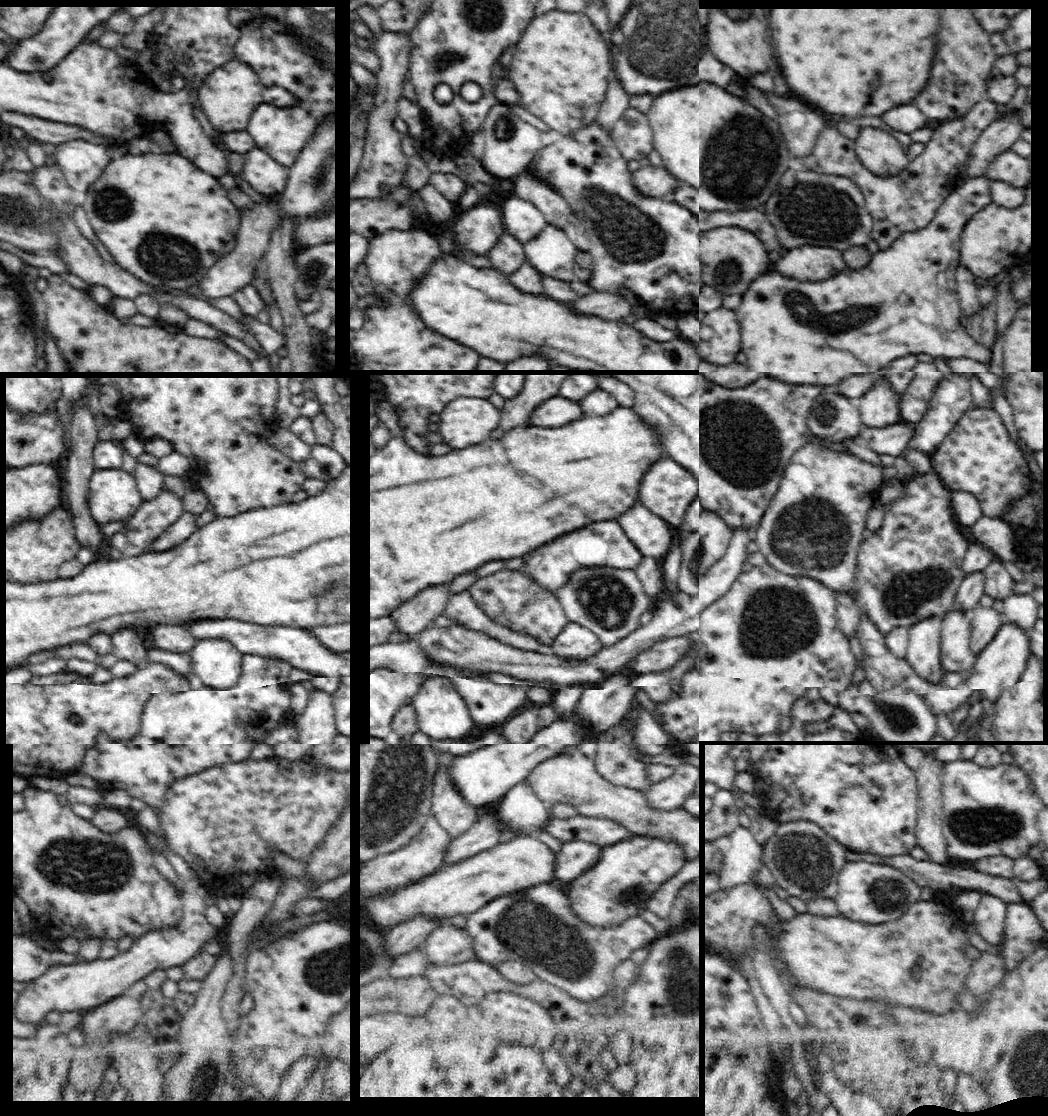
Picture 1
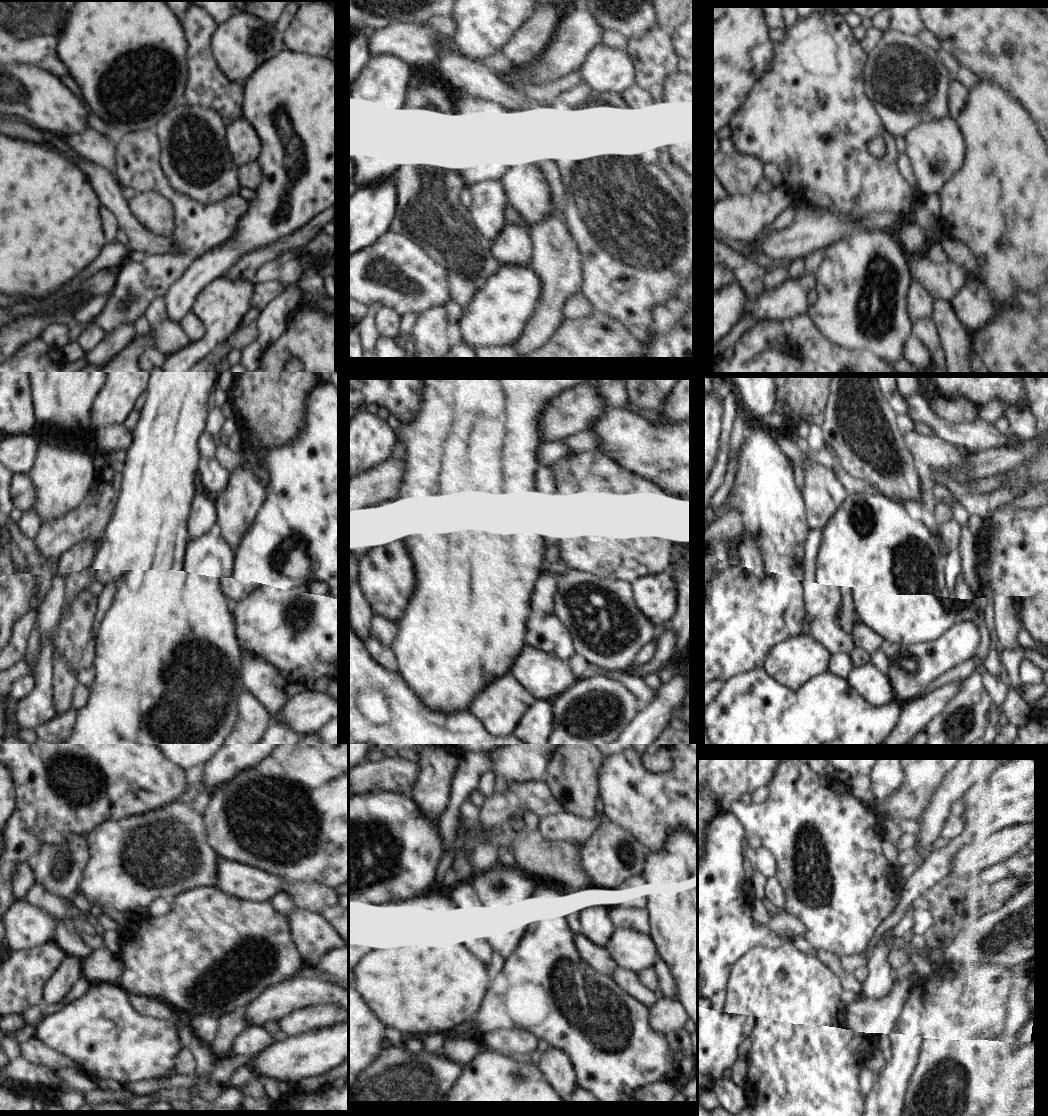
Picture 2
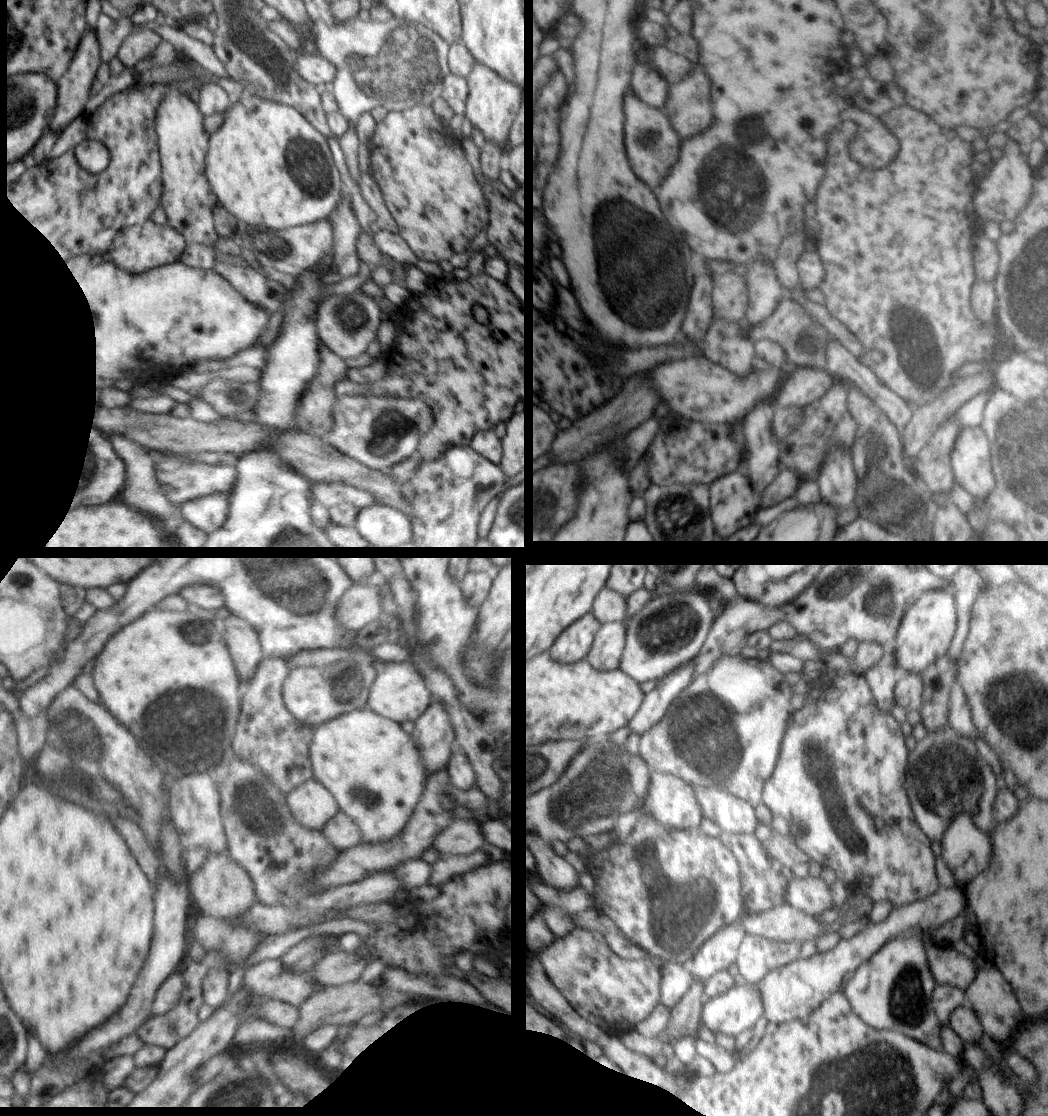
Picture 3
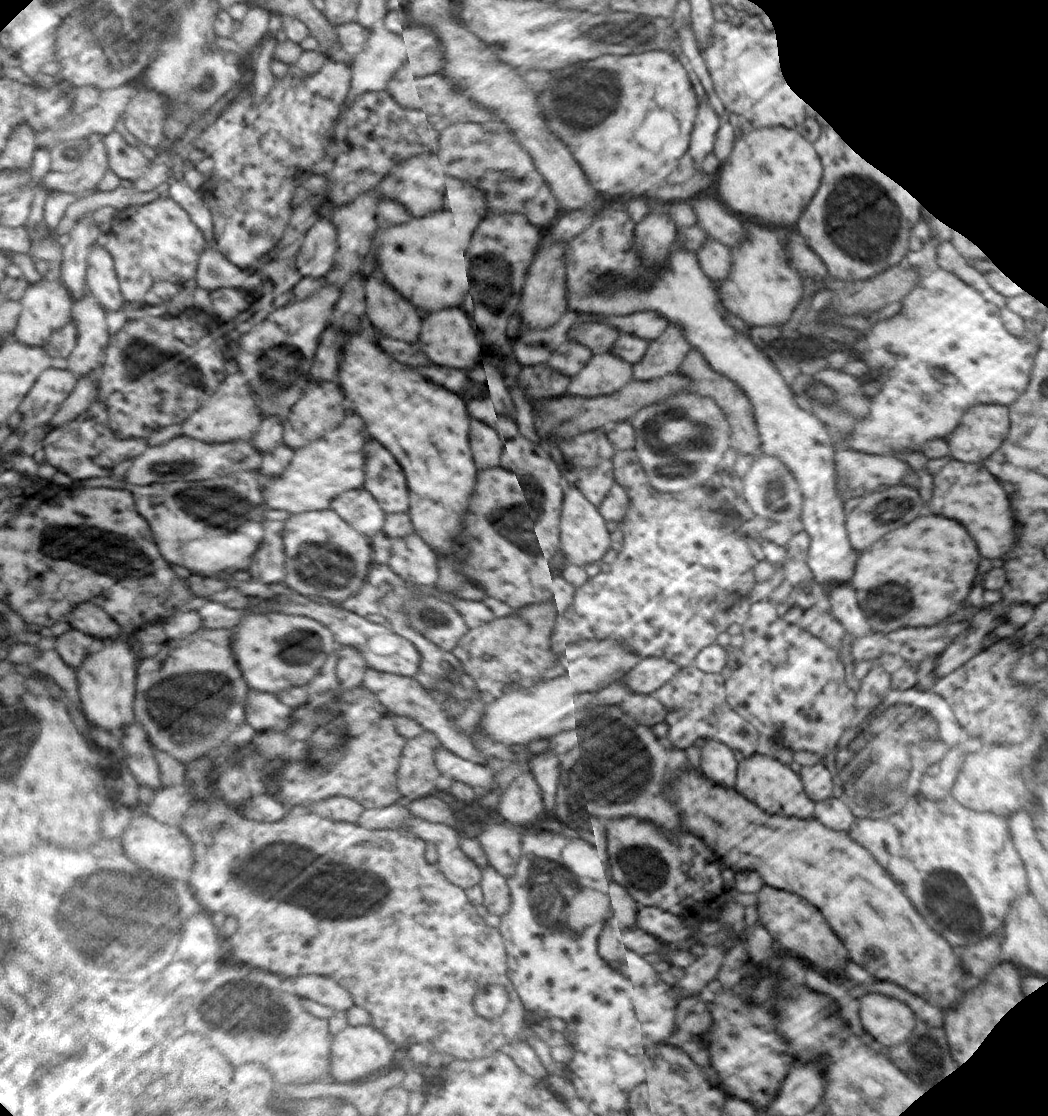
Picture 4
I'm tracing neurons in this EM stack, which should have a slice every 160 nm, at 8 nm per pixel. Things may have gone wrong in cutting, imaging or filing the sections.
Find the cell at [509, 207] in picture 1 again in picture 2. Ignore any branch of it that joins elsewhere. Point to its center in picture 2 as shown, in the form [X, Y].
[596, 925]

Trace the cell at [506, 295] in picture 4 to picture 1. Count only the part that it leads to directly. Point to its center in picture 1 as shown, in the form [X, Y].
[731, 258]

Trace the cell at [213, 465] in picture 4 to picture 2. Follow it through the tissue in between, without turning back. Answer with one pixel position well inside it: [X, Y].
[313, 896]

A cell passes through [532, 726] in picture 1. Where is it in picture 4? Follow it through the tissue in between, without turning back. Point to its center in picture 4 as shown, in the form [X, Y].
[350, 666]

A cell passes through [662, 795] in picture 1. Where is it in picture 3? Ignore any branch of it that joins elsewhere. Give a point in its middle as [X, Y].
[882, 677]

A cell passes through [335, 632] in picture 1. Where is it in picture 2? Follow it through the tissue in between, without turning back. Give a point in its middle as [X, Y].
[252, 723]

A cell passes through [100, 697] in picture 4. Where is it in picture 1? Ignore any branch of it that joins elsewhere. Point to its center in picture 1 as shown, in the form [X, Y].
[621, 885]

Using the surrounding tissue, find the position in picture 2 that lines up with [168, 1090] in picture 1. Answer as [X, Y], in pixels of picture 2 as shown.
[1014, 914]

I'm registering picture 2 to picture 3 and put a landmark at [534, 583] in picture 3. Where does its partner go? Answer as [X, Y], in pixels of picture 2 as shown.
[440, 649]

